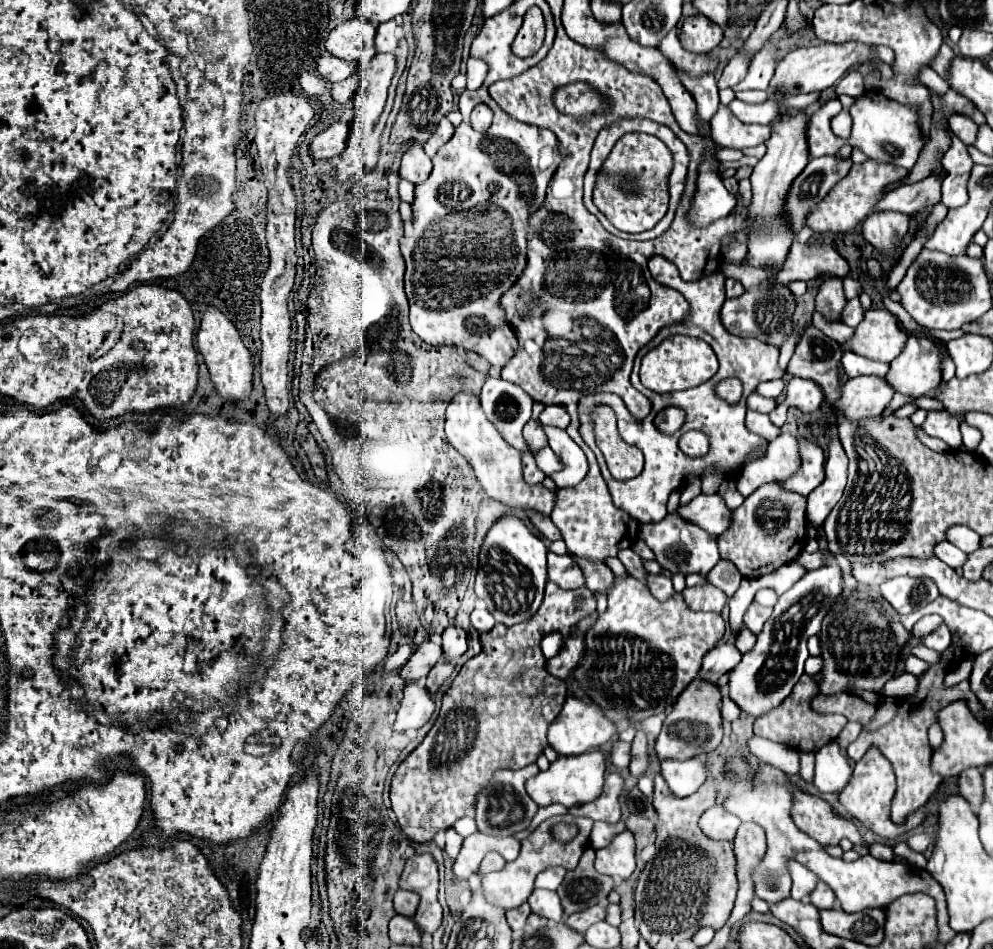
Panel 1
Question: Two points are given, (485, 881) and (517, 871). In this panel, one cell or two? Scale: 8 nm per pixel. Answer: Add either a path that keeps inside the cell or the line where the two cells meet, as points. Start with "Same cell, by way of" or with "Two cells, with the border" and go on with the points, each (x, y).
Same cell, by way of (501, 883)

